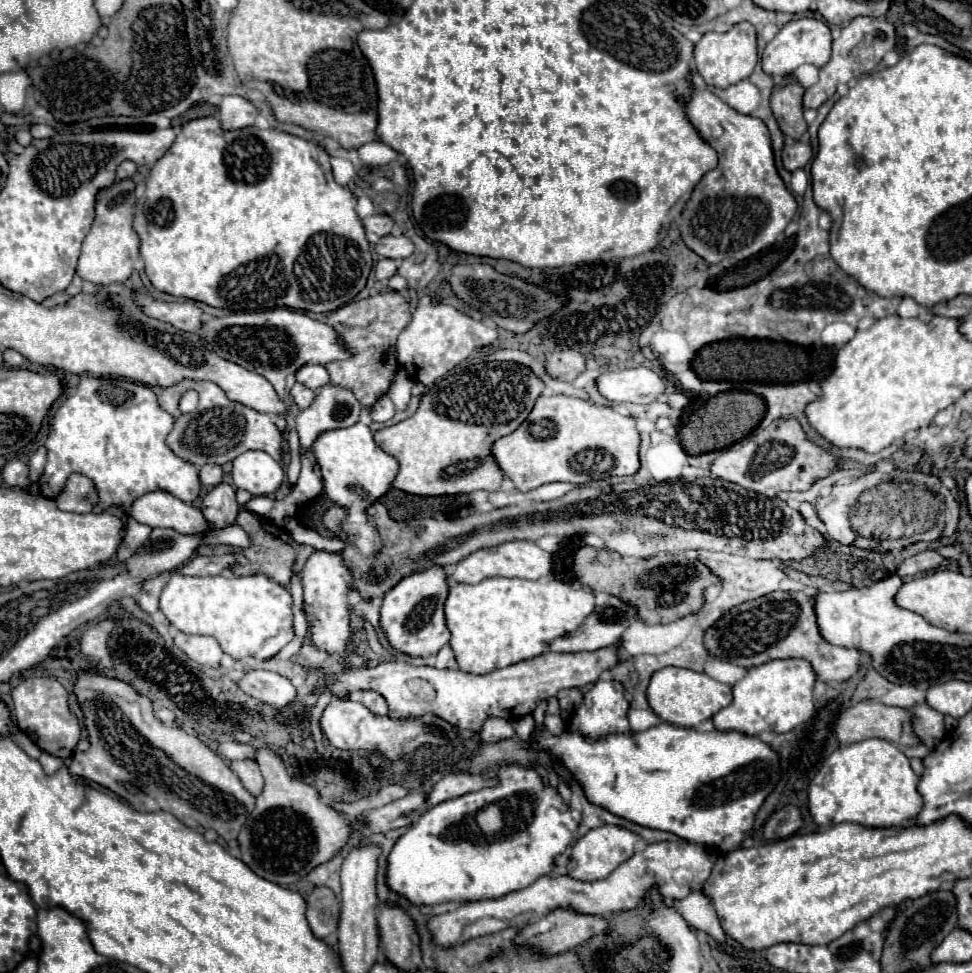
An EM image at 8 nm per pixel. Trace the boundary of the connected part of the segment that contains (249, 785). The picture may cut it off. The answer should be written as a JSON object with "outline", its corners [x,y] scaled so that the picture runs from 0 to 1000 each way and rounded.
{"outline":[[[249,780],[249,782],[239,782],[239,792],[245,797],[245,801],[249,803],[249,807],[257,813],[257,817],[265,819],[270,815],[272,809],[272,801],[270,794],[265,790],[265,784],[261,780]]]}

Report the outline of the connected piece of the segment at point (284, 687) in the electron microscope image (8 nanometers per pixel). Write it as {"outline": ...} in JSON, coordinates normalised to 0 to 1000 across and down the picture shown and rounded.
{"outline":[[[255,690],[245,700],[245,706],[267,723],[276,723],[284,729],[302,725],[305,720],[302,704],[294,696],[280,690]]]}

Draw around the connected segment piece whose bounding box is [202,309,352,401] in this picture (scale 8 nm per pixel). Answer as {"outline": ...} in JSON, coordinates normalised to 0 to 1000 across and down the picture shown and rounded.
{"outline":[[[302,318],[245,320],[235,326],[218,326],[218,328],[210,324],[208,344],[226,367],[274,387],[282,396],[290,412],[298,408],[298,400],[302,396],[305,381],[309,377],[317,373],[335,375],[346,369],[362,367],[356,353],[340,334],[325,330],[315,322]]]}

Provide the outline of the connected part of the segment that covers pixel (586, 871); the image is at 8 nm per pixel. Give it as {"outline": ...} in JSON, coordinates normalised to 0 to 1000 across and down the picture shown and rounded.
{"outline":[[[619,848],[613,850],[609,854],[605,854],[599,862],[595,862],[591,866],[591,871],[586,873],[586,883],[591,885],[591,891],[586,893],[586,901],[597,903],[597,905],[617,905],[623,903],[638,887],[642,887],[644,883],[648,883],[652,879],[652,866],[654,866],[656,858],[634,850],[634,848]]]}

